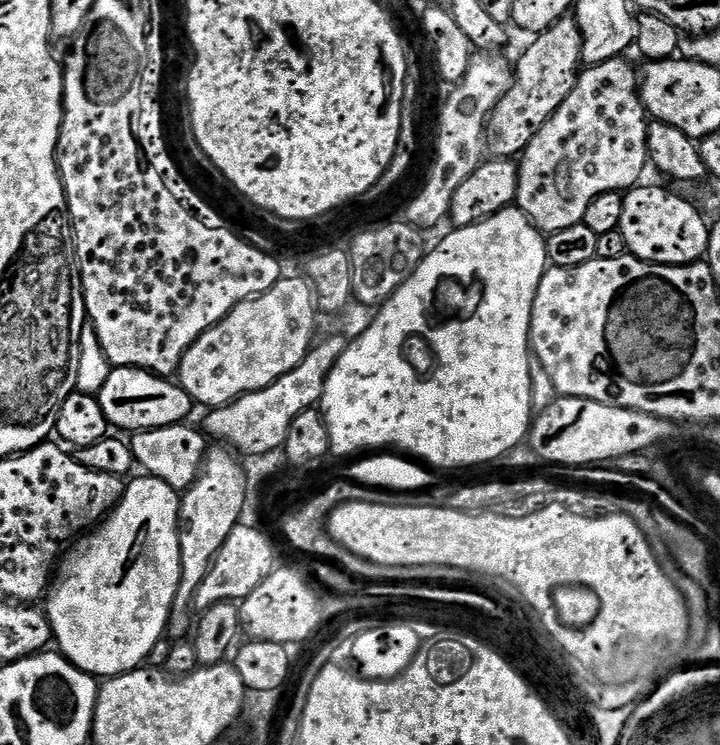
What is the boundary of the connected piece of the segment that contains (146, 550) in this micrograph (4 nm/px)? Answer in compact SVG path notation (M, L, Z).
M140 474L137 480L127 481L124 497L117 502L115 508L108 513L106 519L95 530L81 535L63 553L58 567L54 572L54 579L46 593L48 608L46 615L48 625L52 627L54 644L69 662L78 666L84 672L88 672L97 678L109 678L122 675L124 672L134 671L145 663L144 660L153 655L156 651L156 644L165 639L168 630L168 619L172 616L172 603L178 594L178 582L180 581L180 497L181 493L177 489L171 488L166 482L147 474Z

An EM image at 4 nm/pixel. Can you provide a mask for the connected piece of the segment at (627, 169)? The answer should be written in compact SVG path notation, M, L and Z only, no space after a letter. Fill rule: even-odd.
M621 58L593 64L585 67L576 79L574 90L570 90L570 98L554 110L554 114L530 138L518 157L518 190L515 207L520 208L530 218L535 228L545 234L558 230L567 230L570 226L583 224L586 209L594 198L611 192L627 192L641 183L644 167L649 167L648 159L648 125L650 117L640 97L640 81L638 72Z

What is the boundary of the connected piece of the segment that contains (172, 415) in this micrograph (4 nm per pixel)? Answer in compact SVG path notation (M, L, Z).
M113 368L110 378L106 378L106 386L102 386L98 393L98 399L109 425L128 432L124 434L185 423L194 409L190 394L186 394L175 379L156 376L141 368Z

